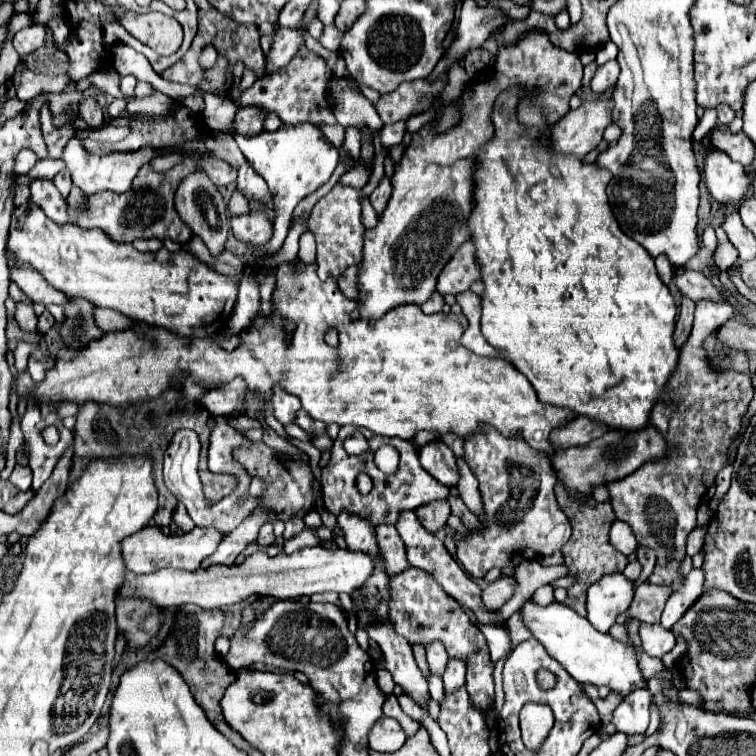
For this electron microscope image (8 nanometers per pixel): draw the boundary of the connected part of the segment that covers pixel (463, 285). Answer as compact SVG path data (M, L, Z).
M467 241L455 251L449 265L445 265L445 271L441 271L437 291L441 295L457 295L467 291L477 279L481 279L481 265L477 265L473 241Z

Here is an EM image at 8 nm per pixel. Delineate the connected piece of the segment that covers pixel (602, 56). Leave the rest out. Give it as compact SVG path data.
M607 41L599 51L597 51L597 63L607 63L617 57L617 45L613 41Z

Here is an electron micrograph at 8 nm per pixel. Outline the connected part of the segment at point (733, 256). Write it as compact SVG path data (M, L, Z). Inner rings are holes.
M722 227L715 229L719 246L714 254L714 261L719 265L721 270L725 272L727 268L731 267L738 258L738 252L729 242L725 231Z

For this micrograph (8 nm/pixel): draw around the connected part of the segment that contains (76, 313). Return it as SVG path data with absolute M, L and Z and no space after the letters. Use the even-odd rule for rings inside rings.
M71 299L65 307L65 325L61 327L65 345L77 347L77 343L87 343L93 335L101 335L101 329L93 321L91 309L93 305L83 299Z

